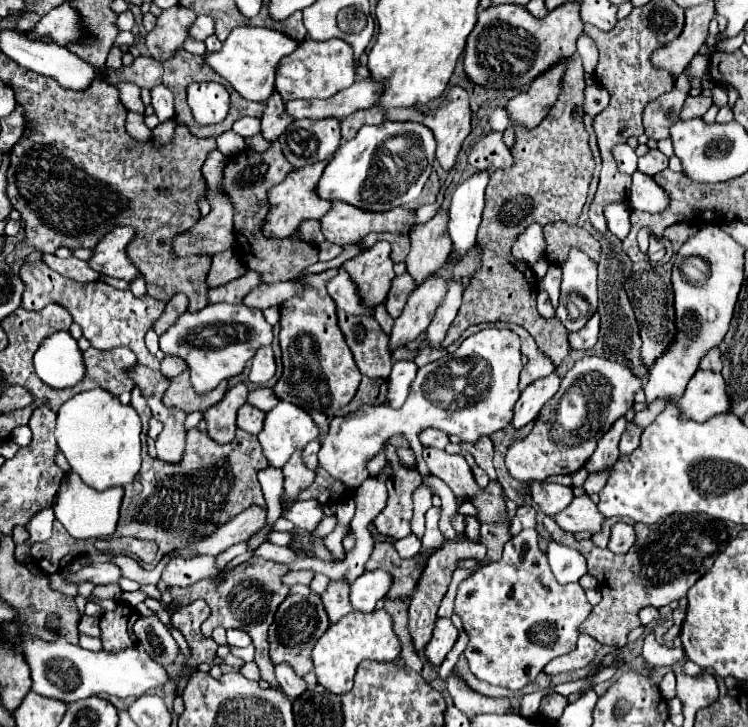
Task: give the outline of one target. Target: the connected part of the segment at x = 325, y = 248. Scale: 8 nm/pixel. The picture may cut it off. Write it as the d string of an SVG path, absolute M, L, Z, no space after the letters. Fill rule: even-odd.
M324 241L319 248L319 261L330 261L338 256L339 253L342 252L342 246L329 243Z

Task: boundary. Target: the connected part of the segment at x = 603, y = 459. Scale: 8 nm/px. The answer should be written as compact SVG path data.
M622 416L618 418L612 428L598 440L598 446L596 446L596 452L590 456L590 460L586 462L586 468L590 472L598 472L598 470L604 470L604 468L610 468L614 466L614 462L618 460L618 442L620 442L620 436L622 432L626 430L628 426L628 420Z

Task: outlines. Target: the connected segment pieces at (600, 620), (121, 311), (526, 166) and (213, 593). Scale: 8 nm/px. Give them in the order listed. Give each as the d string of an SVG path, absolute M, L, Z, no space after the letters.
M672 514L652 526L636 524L636 544L624 556L612 554L608 548L598 548L592 540L574 540L572 532L560 530L556 522L546 516L544 526L552 540L562 546L576 548L588 560L588 574L600 582L602 602L594 606L588 620L580 626L582 634L594 636L598 642L622 648L628 642L632 628L640 626L638 612L644 606L666 606L672 600L686 598L686 592L696 584L700 576L708 572L716 554L720 554L726 542L716 540L716 548L708 548L708 516L706 514Z
M36 262L32 266L22 264L20 278L26 284L26 290L22 296L22 308L42 310L44 306L48 306L48 302L60 304L66 310L70 310L74 322L82 326L82 332L90 340L90 346L94 346L98 350L110 350L116 346L126 346L138 356L138 364L144 364L152 370L160 368L160 362L156 360L154 354L148 352L148 348L144 344L144 334L148 332L148 328L152 328L152 324L164 312L164 306L166 306L164 302L158 302L150 294L136 298L130 290L112 288L102 280L80 284L80 282L74 282L74 280L64 278L58 272L50 270L44 262Z
M572 54L564 74L564 86L558 102L550 114L532 130L516 126L512 146L514 164L504 170L494 170L486 188L486 208L478 230L478 244L482 246L482 266L464 292L462 306L452 322L444 348L456 342L462 332L480 322L514 322L528 330L538 348L552 358L556 366L568 356L568 330L554 318L546 320L536 310L536 276L530 268L510 254L512 242L534 222L566 222L574 226L586 204L588 186L594 174L594 158L588 146L588 132L584 128L584 68L578 54Z
M244 562L236 566L224 582L214 582L212 578L200 580L188 588L172 588L172 600L180 602L180 606L186 606L198 598L206 600L210 606L210 618L202 622L202 634L210 636L214 628L240 628L246 630L252 636L252 642L256 646L254 662L260 668L262 680L266 680L272 688L280 688L280 684L274 678L274 666L268 658L268 628L274 622L274 612L280 606L280 602L286 598L286 586L280 582L280 578L288 572L286 564L278 562Z

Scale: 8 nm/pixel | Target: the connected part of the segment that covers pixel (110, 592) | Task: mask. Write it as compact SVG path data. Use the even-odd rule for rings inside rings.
M118 584L96 586L96 588L94 588L94 592L92 592L92 596L90 596L90 600L92 600L92 598L110 598L110 600L120 602L120 598L122 598L122 590L120 590L120 586L118 586Z

